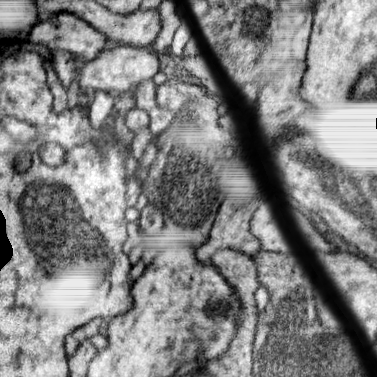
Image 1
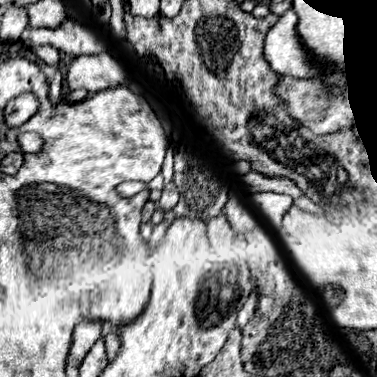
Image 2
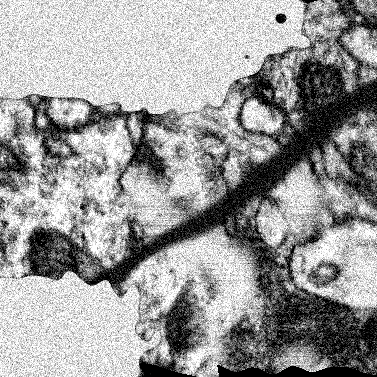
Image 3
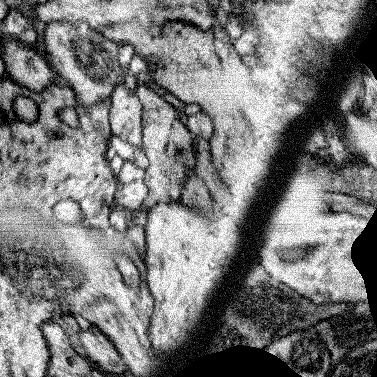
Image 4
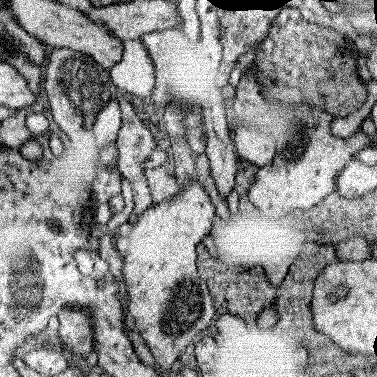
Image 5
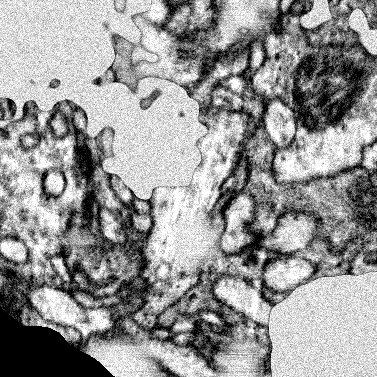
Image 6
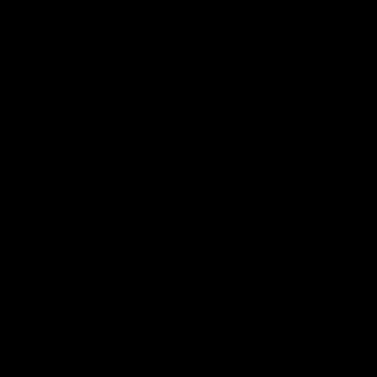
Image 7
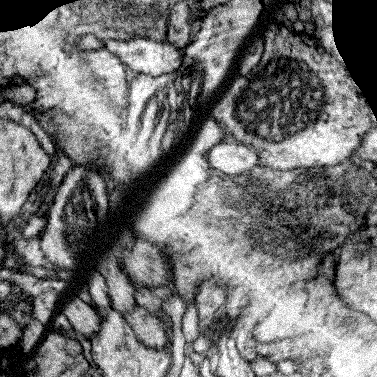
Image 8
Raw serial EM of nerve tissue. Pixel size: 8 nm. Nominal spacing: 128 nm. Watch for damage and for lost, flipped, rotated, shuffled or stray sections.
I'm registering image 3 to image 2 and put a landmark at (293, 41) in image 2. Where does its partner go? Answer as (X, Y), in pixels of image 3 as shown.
(342, 19)

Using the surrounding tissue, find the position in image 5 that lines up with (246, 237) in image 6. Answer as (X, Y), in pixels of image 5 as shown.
(246, 274)

